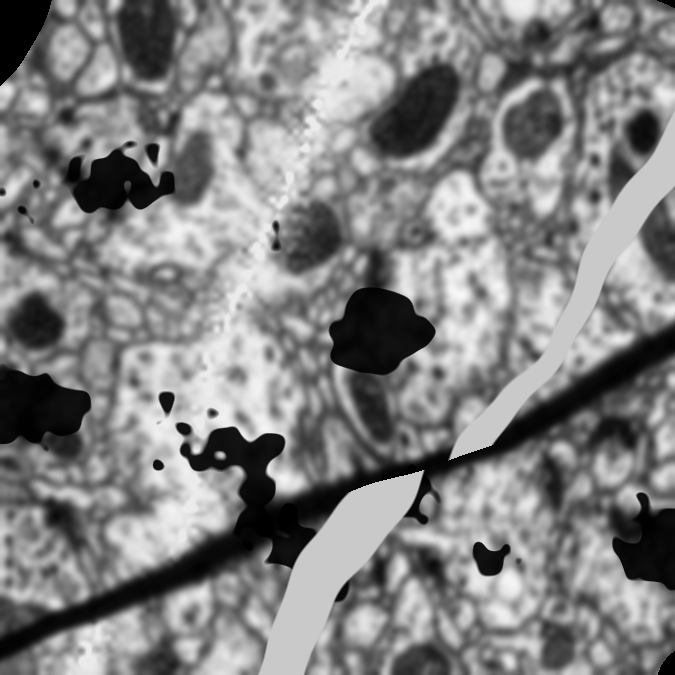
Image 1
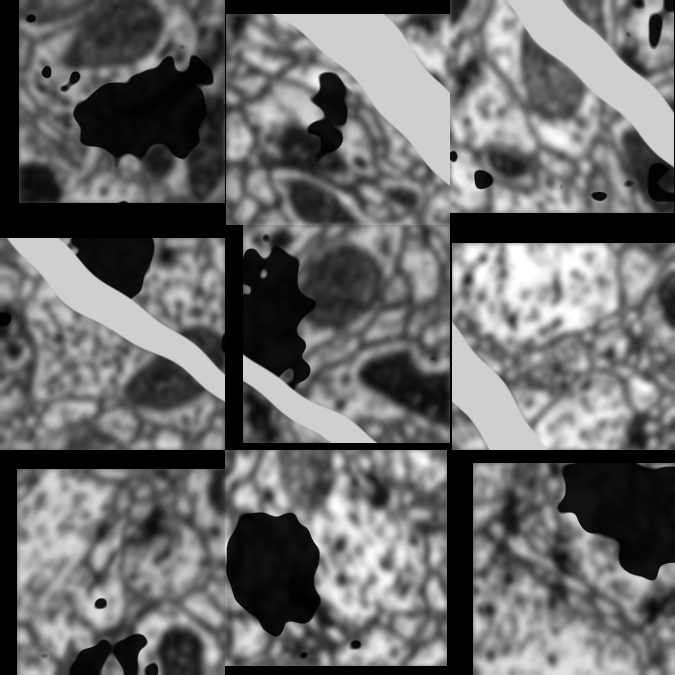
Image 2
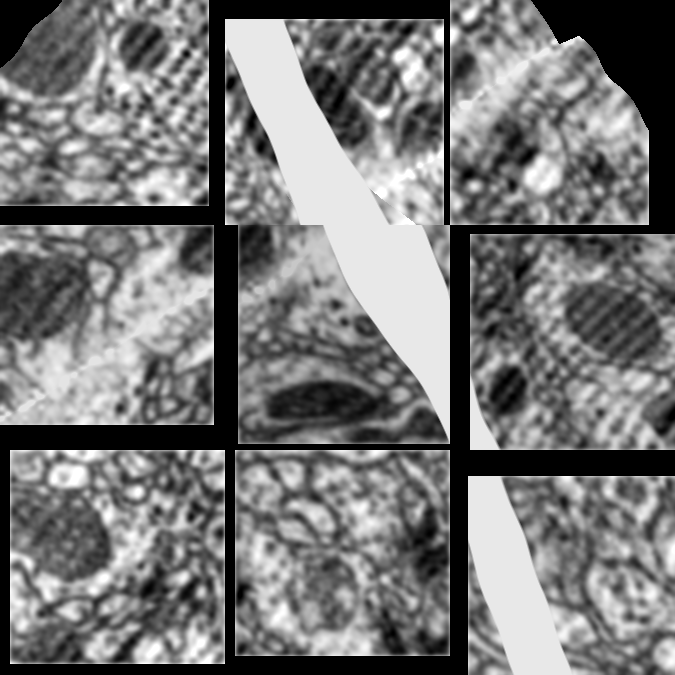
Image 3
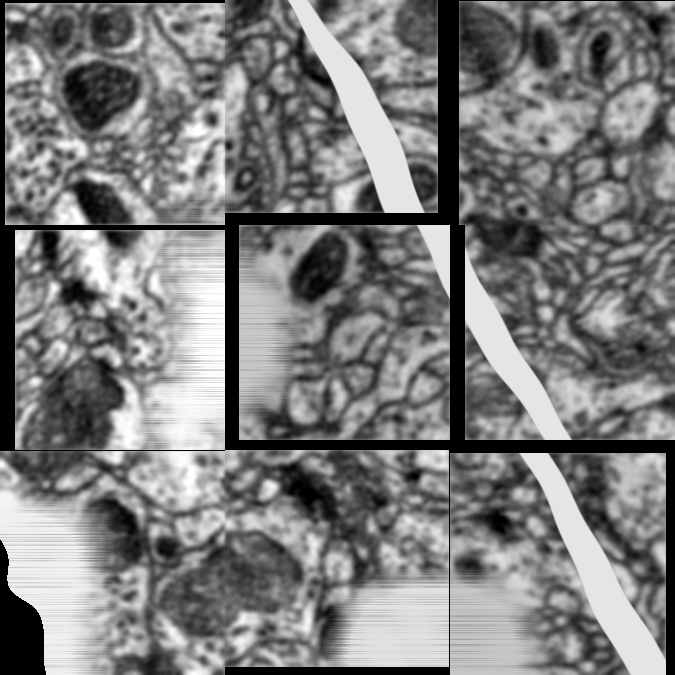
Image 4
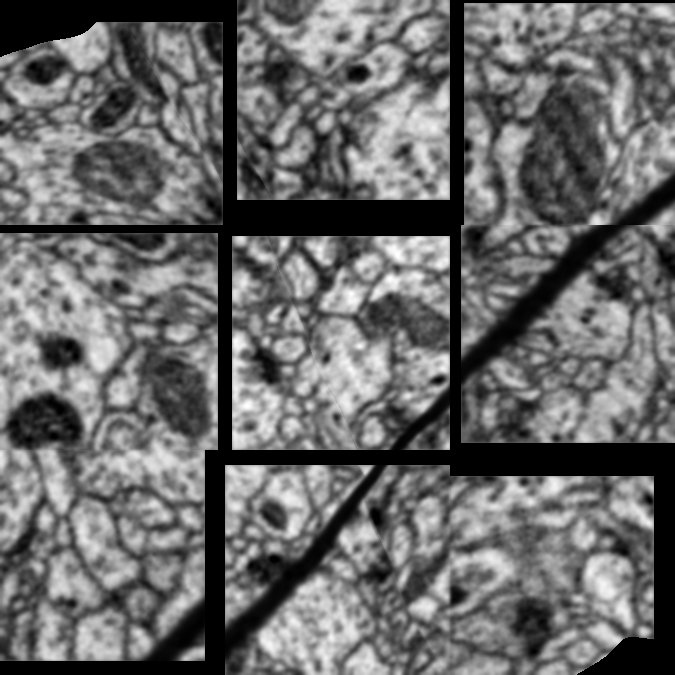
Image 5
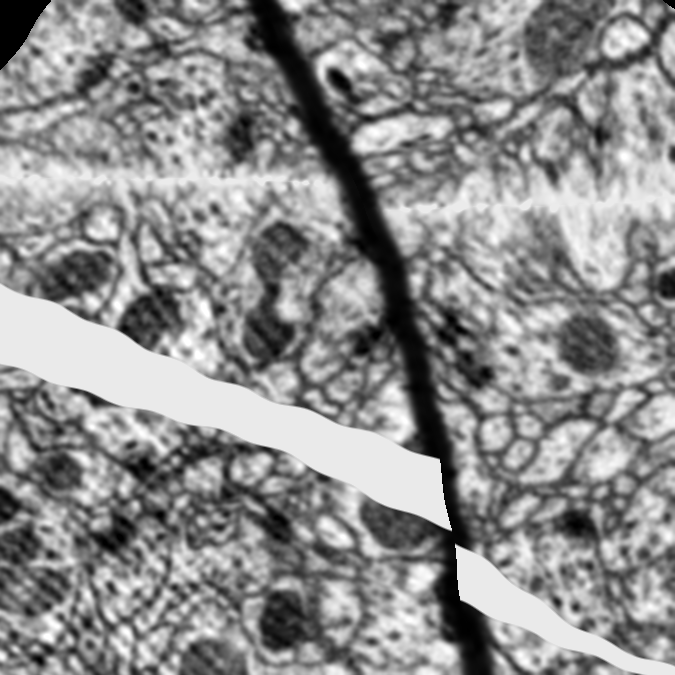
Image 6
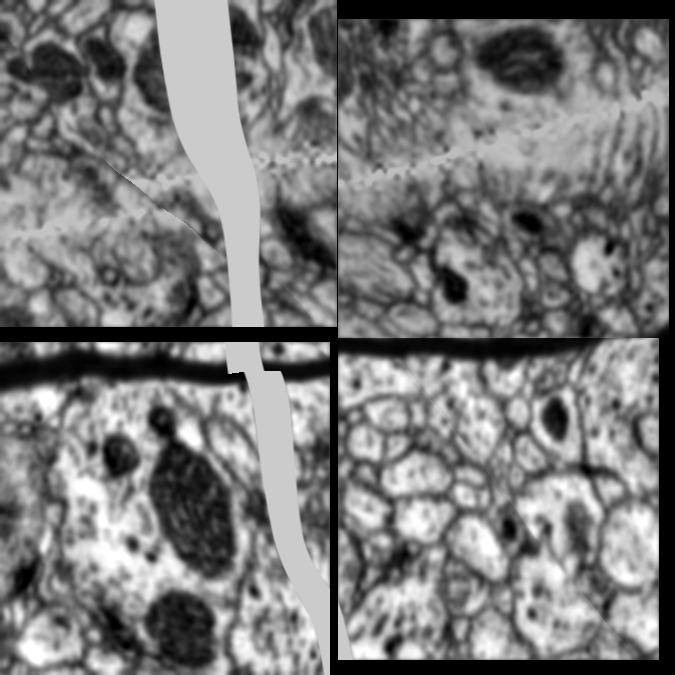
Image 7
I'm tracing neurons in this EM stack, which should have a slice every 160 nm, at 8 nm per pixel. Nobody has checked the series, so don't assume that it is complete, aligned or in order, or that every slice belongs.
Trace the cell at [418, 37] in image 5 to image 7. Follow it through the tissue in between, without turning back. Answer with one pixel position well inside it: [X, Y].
[88, 12]

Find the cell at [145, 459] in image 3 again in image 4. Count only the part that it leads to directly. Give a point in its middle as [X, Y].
[410, 347]

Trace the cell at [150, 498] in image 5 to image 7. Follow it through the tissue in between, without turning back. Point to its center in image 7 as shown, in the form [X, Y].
[389, 415]

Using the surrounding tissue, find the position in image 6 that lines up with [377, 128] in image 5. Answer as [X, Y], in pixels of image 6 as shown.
[119, 455]

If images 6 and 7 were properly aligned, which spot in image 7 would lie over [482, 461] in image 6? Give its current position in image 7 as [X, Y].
[343, 417]

